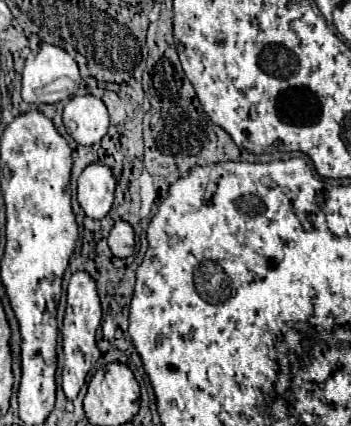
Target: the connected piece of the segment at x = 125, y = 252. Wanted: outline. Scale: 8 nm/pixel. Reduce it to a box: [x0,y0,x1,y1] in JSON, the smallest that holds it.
[109,221,135,257]

